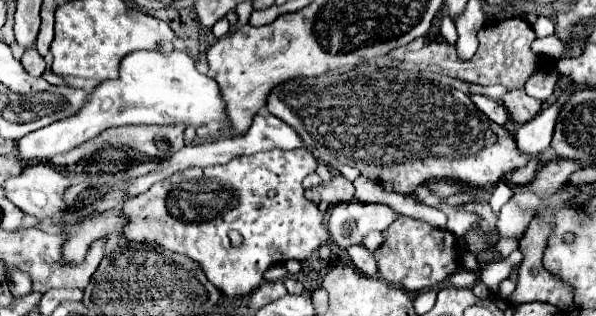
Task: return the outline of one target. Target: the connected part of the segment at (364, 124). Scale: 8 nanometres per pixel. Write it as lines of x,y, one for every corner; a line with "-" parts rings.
364,63
344,73
332,71
320,77
302,77
296,81
300,85
294,85
294,79
276,85
268,95
266,109
294,127
306,145
330,153
340,163
358,167
368,179
392,181
398,193
412,193
418,185
436,177
450,177
472,187
490,189
506,173
528,165
532,159
526,153
520,153
514,135
506,127
484,117
466,93
426,79
422,73
410,73
396,67
378,69
374,63

